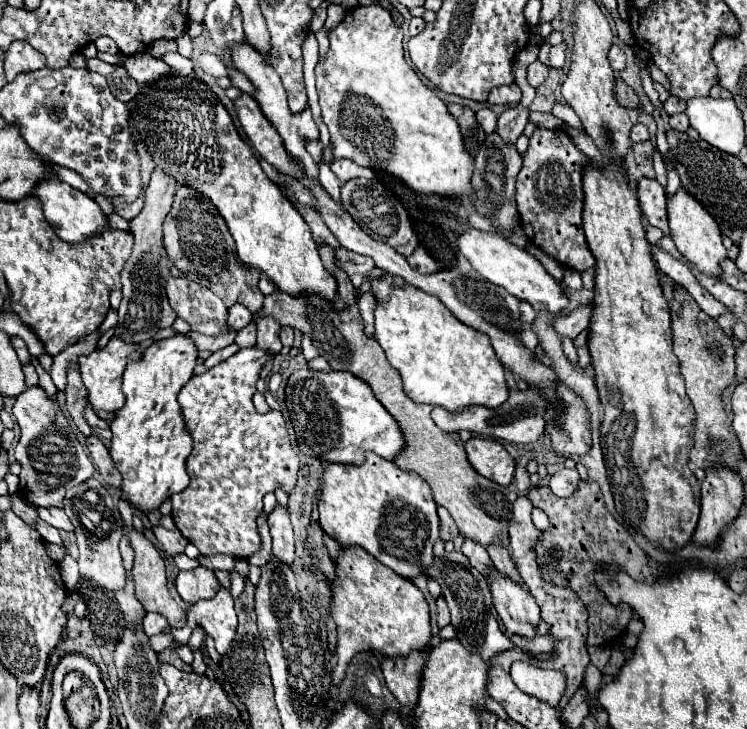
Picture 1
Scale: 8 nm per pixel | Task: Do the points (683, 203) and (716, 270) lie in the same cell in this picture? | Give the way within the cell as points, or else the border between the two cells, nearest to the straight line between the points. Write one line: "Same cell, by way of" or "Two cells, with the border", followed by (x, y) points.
Same cell, by way of (681, 214), (711, 267)

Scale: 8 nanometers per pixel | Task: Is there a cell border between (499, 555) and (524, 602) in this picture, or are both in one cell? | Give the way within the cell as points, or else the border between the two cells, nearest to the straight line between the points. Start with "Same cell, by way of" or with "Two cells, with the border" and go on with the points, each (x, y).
Two cells, with the border (495, 570), (498, 570), (501, 574), (504, 574), (505, 578), (511, 579), (514, 583), (517, 583), (517, 586), (523, 587), (525, 590), (528, 590)

